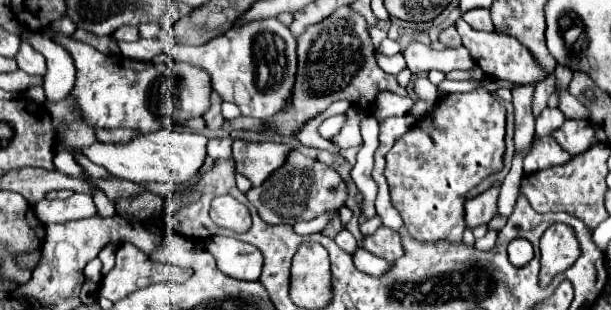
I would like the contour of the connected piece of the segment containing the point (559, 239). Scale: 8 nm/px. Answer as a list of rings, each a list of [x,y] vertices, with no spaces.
[[[552,225],[546,229],[546,233],[540,239],[540,251],[542,251],[542,269],[540,269],[540,285],[546,287],[556,273],[562,273],[576,261],[580,255],[580,245],[566,225]]]

